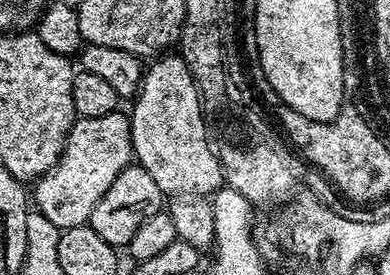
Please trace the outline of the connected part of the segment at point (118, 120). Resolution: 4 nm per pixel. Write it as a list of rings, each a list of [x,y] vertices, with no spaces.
[[[115,109],[107,116],[77,118],[69,130],[65,151],[57,166],[36,179],[31,190],[32,205],[36,213],[51,220],[57,230],[86,225],[107,188],[111,188],[115,178],[134,161],[129,114],[121,113],[120,109]]]

